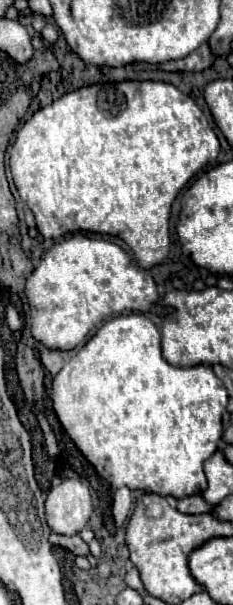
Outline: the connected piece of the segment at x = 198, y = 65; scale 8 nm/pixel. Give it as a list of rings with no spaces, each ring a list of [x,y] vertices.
[[[202,43],[188,57],[178,59],[178,61],[170,61],[170,63],[162,63],[160,69],[162,71],[204,71],[206,67],[212,65],[212,61],[214,61],[214,55],[210,53],[208,43]]]

